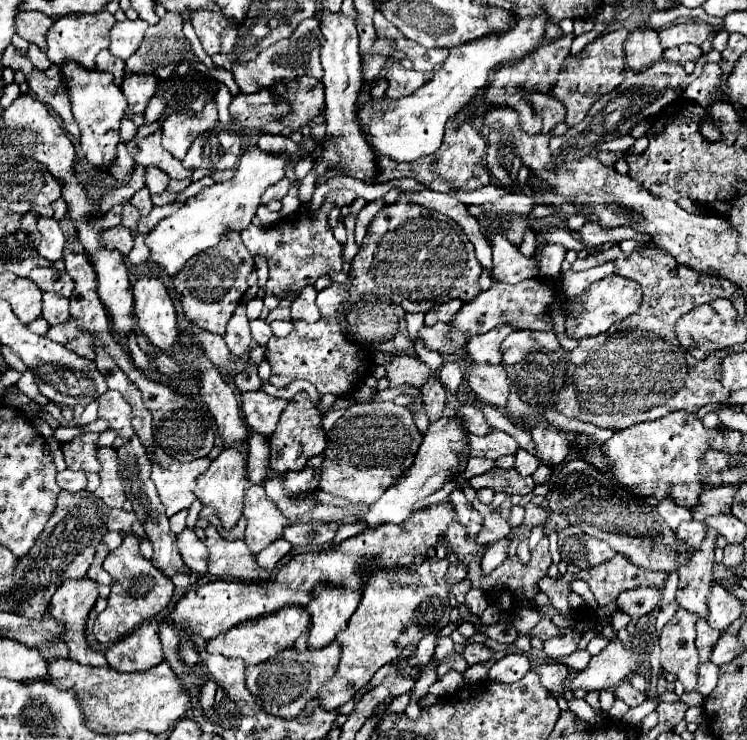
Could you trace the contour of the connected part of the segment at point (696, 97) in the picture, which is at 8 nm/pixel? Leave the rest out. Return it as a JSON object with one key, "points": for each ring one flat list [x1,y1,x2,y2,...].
{"points":[[709,62,705,68,707,70,703,70,701,76,695,78,683,92,683,98,697,102,703,108,707,108,715,100,725,100,725,92,717,90,715,86,715,82,719,82,719,64]]}

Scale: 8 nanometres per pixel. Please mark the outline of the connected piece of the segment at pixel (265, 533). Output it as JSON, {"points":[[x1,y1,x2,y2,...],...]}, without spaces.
{"points":[[261,484,246,491,243,515,247,516,245,544,251,554,259,554,265,546,283,538,283,530,291,522,277,510,275,502,267,498]]}

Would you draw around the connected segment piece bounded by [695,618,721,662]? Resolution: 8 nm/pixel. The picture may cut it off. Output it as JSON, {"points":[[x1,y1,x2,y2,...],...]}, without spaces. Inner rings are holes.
{"points":[[705,618,697,620,697,642,695,644,697,644,697,652,699,652,701,662,709,662,713,646,715,646,715,642,717,642,719,636,721,636,721,632,715,630,715,628,711,628]]}

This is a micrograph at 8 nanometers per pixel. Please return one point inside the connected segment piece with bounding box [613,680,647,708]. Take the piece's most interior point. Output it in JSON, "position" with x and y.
{"position":[626,692]}

